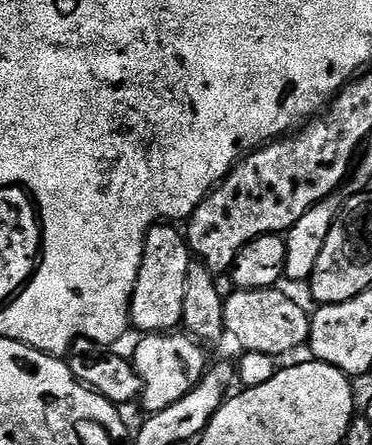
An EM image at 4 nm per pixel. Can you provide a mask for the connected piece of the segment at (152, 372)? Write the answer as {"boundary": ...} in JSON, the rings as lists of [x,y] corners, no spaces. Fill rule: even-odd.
{"boundary":[[[183,331],[149,333],[138,339],[140,341],[135,345],[133,364],[143,384],[141,405],[147,408],[148,414],[160,413],[169,407],[169,403],[177,403],[181,395],[197,387],[209,368],[209,360],[203,354],[204,346]]]}

